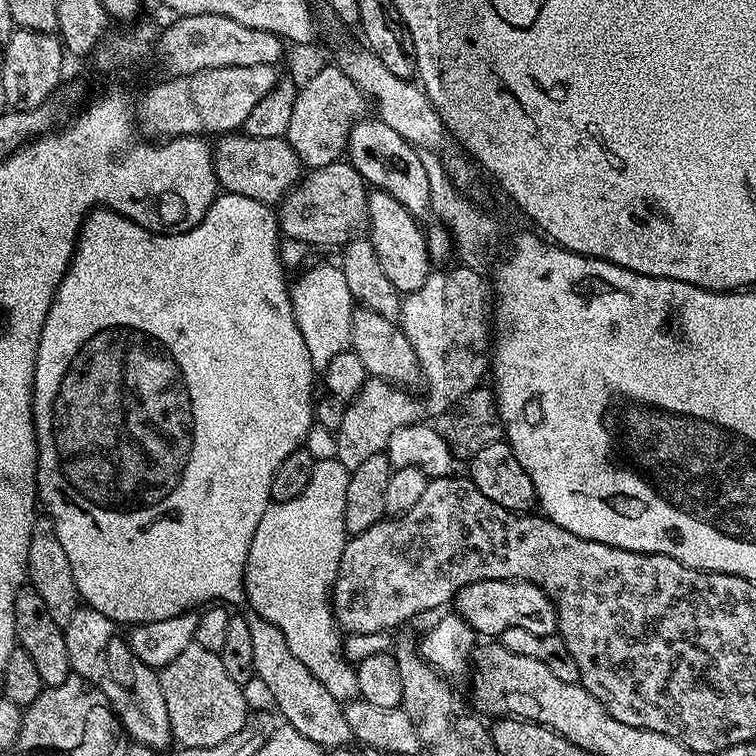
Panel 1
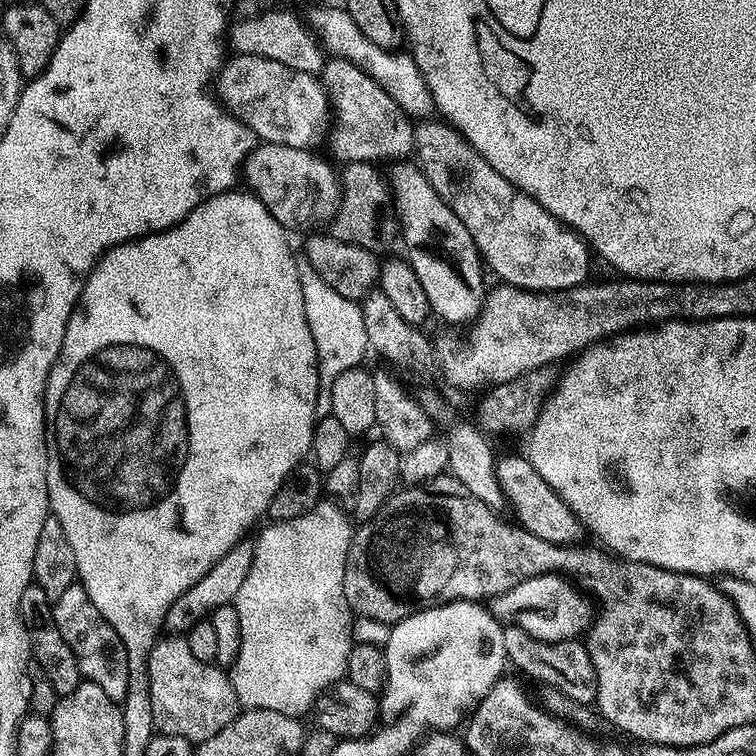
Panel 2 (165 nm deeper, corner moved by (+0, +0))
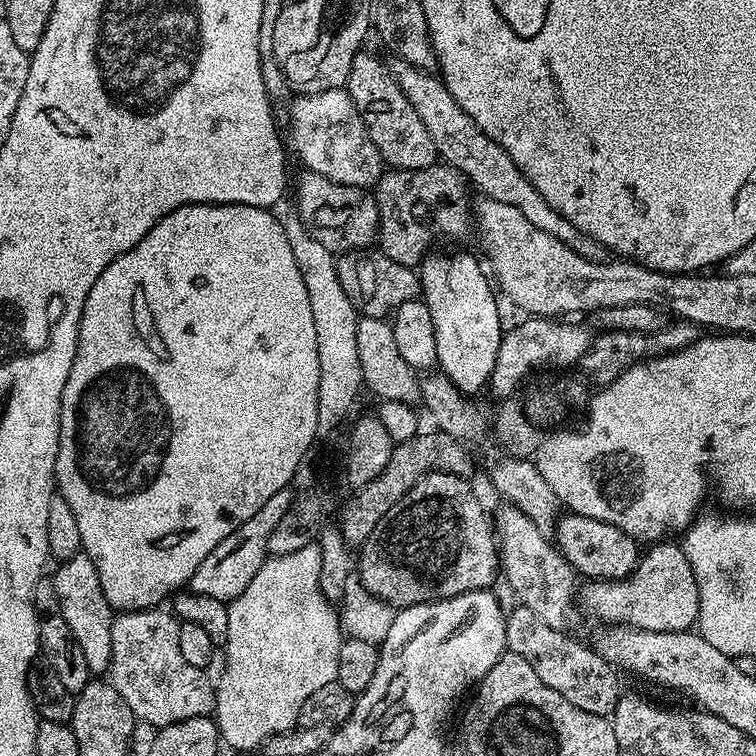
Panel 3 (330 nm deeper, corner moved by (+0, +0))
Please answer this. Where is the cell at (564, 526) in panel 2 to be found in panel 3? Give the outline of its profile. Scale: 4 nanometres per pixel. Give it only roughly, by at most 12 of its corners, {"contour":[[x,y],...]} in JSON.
{"contour":[[565,511],[554,544],[573,573],[622,580],[637,541]]}

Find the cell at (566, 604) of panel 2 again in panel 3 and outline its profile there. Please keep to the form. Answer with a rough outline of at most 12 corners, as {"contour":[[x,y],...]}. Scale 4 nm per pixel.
{"contour":[[656,542],[578,604],[604,626],[686,632],[700,595],[679,543]]}

